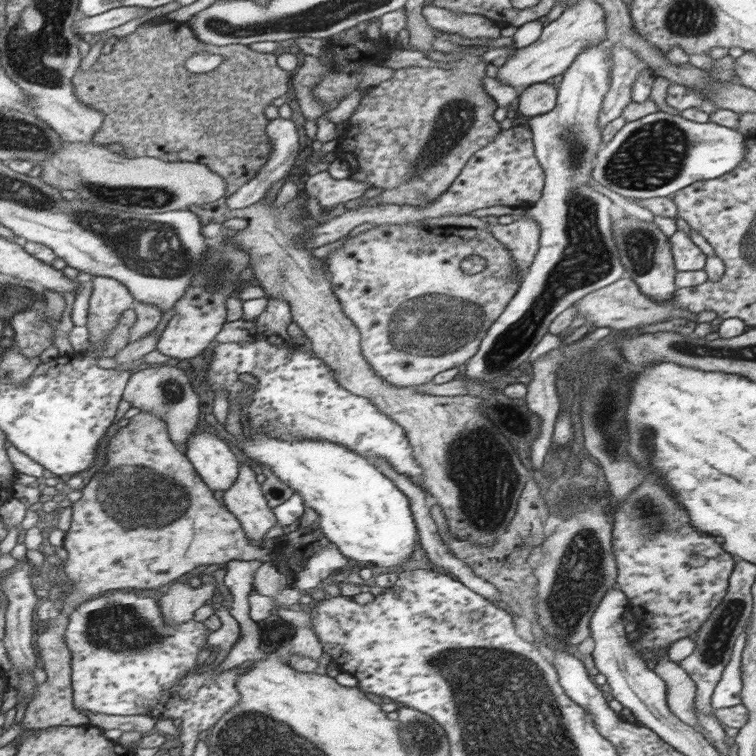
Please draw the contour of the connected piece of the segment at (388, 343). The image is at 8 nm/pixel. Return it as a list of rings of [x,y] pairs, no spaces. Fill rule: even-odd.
[[[378,225],[378,227],[373,227],[356,237],[348,239],[338,251],[330,253],[325,258],[329,271],[332,273],[334,292],[340,298],[340,304],[344,305],[344,313],[356,322],[356,326],[362,334],[363,355],[383,379],[399,387],[416,387],[420,384],[426,384],[434,379],[439,372],[458,368],[458,366],[462,366],[462,364],[466,364],[472,359],[479,351],[479,346],[482,344],[484,335],[491,328],[491,324],[503,315],[507,305],[517,295],[523,277],[521,272],[515,268],[511,252],[503,245],[502,241],[496,240],[495,236],[488,230],[470,227],[452,226],[436,229],[416,227],[415,225]],[[470,255],[478,255],[487,260],[483,271],[478,273],[463,271],[463,260]]]

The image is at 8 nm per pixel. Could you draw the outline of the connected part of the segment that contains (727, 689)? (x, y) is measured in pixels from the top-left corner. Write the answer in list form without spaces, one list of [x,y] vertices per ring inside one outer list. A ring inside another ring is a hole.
[[[742,632],[732,648],[732,654],[728,664],[722,671],[719,683],[715,686],[715,692],[711,696],[713,710],[716,708],[730,708],[741,703],[741,692],[743,689],[741,659],[742,651],[746,643],[746,632]]]

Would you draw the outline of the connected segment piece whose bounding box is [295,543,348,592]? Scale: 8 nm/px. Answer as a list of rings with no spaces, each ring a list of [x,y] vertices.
[[[333,543],[326,544],[320,552],[313,552],[308,559],[308,567],[300,572],[295,586],[303,592],[322,585],[321,581],[333,571],[341,570],[348,564],[348,559]]]

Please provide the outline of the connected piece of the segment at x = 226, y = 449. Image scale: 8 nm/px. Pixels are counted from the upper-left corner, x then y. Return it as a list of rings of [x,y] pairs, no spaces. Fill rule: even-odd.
[[[198,431],[189,440],[187,453],[214,491],[229,491],[237,483],[243,466],[232,446],[220,436]]]

